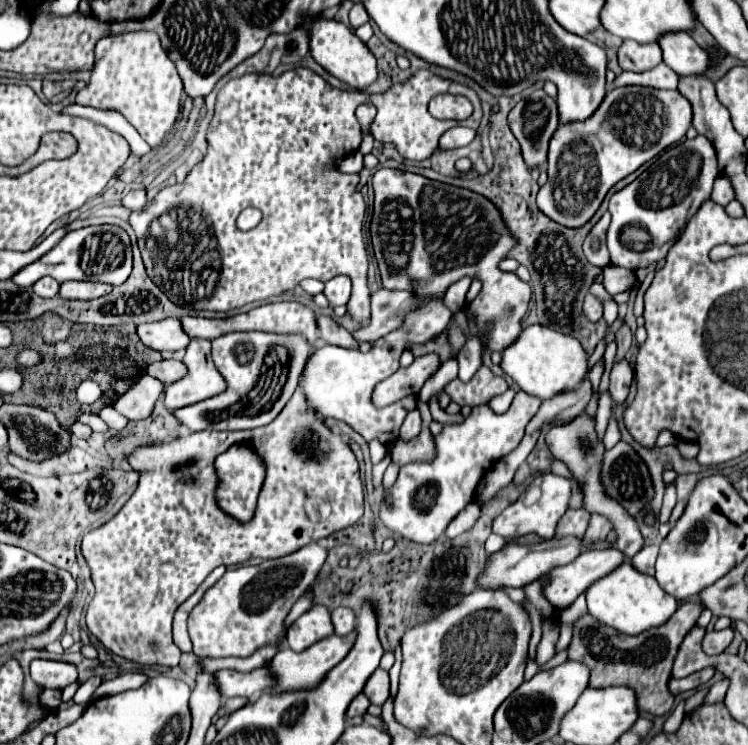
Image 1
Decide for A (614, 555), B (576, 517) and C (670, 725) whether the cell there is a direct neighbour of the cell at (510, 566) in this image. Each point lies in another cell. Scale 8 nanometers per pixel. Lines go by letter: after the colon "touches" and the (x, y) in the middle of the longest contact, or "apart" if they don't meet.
A: touches (564, 564)
B: touches (568, 535)
C: apart

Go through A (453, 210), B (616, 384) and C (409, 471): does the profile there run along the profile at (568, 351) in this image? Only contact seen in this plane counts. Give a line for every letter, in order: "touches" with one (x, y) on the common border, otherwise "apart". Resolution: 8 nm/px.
A: touches (515, 339)
B: apart
C: touches (531, 394)

